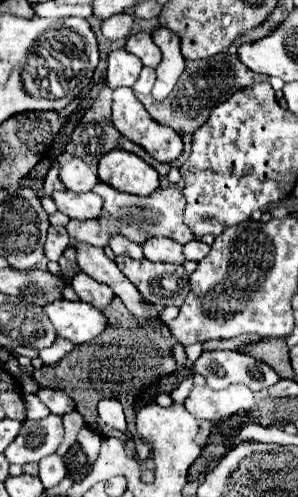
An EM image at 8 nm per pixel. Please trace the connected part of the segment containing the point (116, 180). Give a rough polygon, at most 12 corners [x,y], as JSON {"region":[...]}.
{"region":[[120,148],[100,158],[98,178],[120,192],[148,196],[158,172]]}

